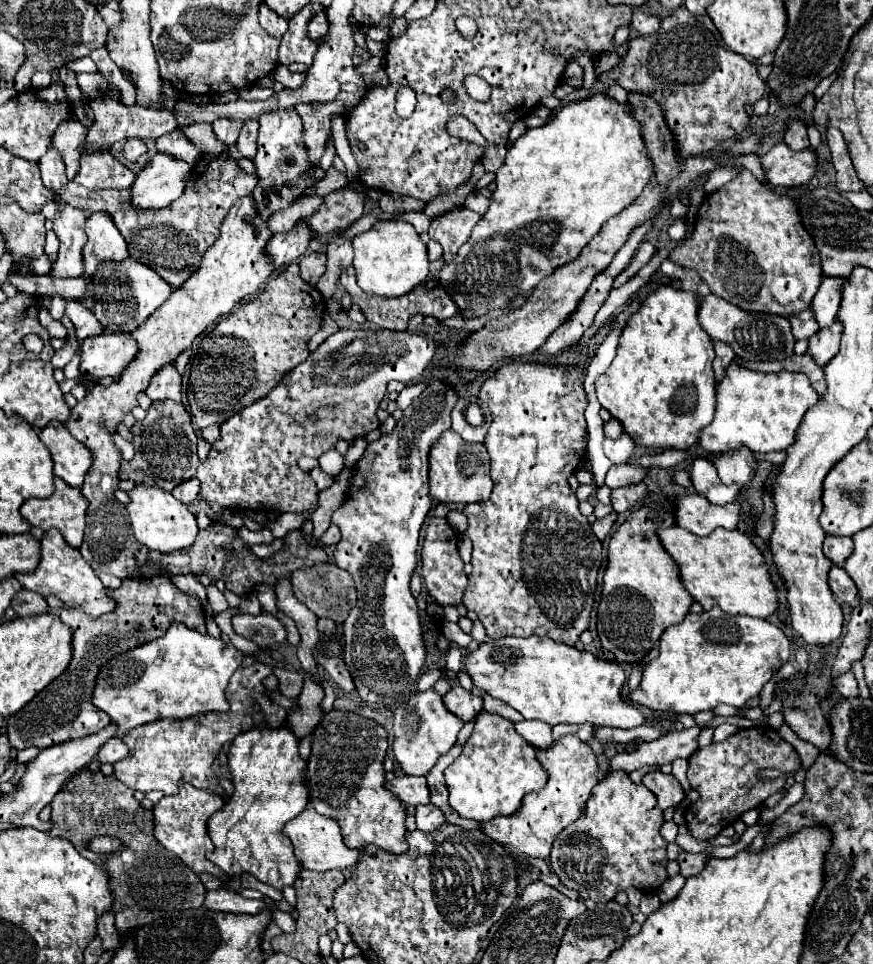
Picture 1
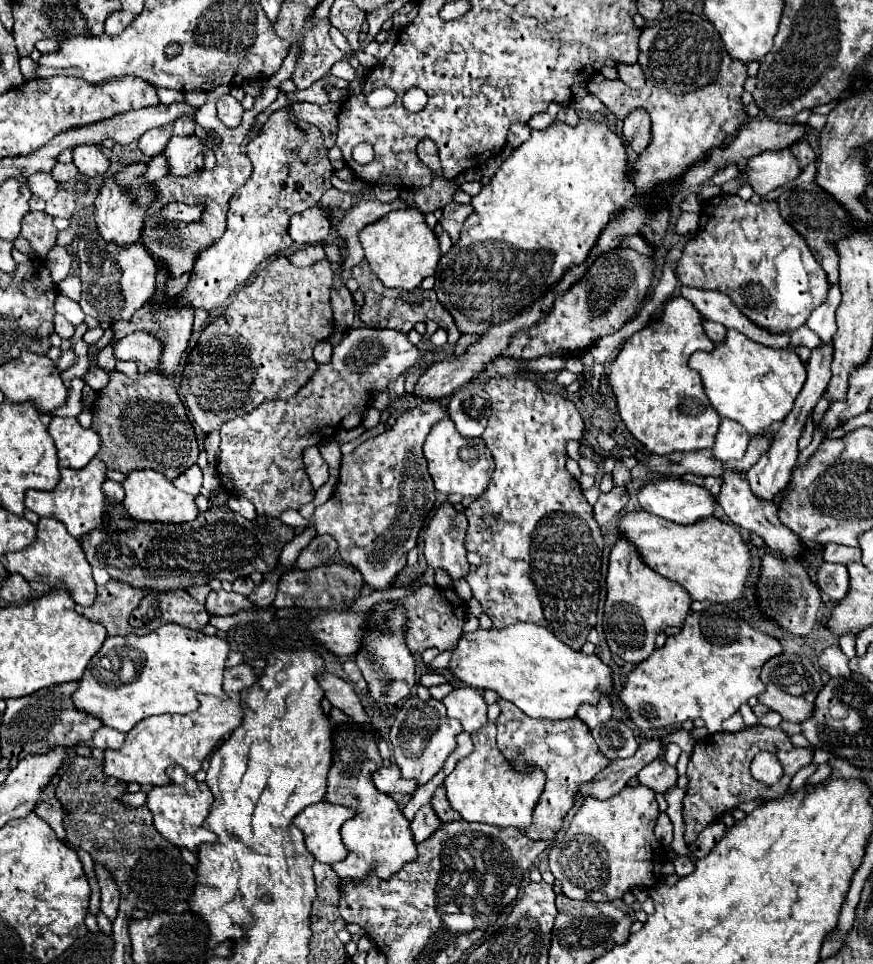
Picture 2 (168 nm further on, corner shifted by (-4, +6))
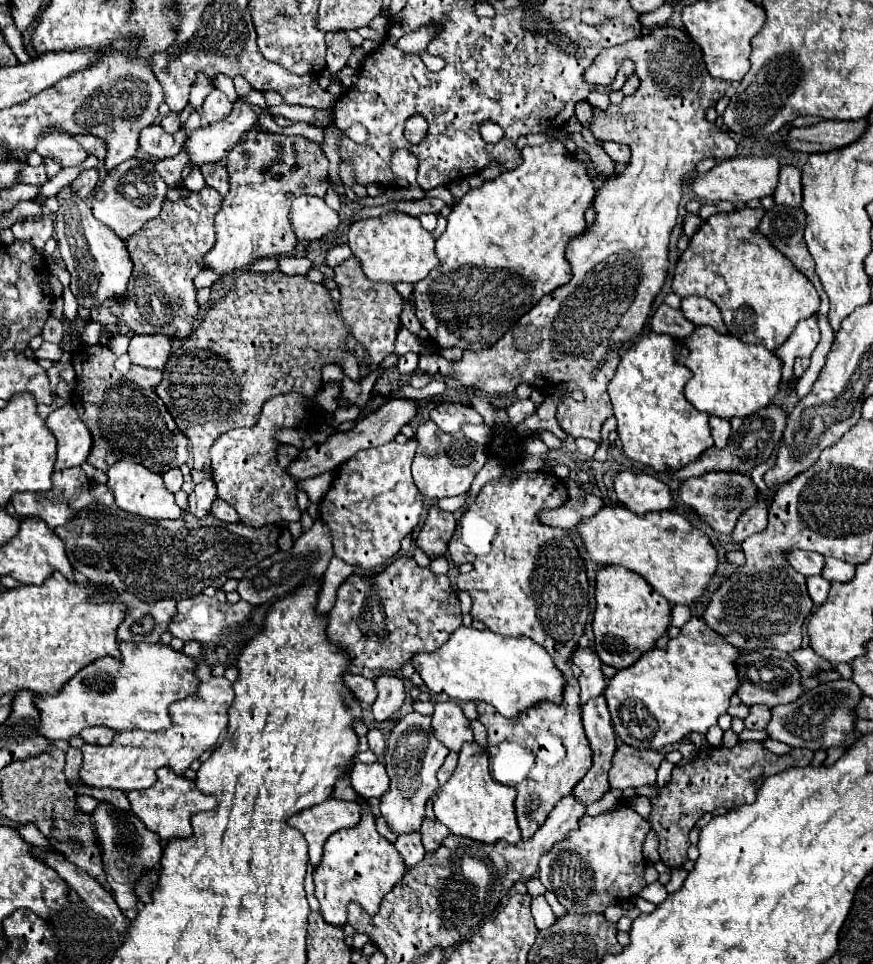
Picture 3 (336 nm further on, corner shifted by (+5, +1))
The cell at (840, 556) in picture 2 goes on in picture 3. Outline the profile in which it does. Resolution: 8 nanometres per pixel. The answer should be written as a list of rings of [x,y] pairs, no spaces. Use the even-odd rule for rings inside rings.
[[[826,558],[826,566],[824,566],[824,572],[822,572],[822,578],[826,578],[828,582],[834,582],[834,580],[850,582],[854,572],[856,572],[854,564],[842,562],[838,558]]]

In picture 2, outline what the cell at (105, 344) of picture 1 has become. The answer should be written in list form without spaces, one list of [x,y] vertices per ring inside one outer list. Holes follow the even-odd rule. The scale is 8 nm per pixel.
[[[143,331],[125,335],[123,339],[111,343],[113,355],[119,361],[135,361],[147,365],[151,371],[157,371],[159,363],[159,353],[161,353],[161,343]]]

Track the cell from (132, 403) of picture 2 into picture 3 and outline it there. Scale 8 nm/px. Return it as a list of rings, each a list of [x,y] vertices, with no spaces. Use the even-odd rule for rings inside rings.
[[[80,344],[72,352],[72,366],[76,370],[72,404],[94,438],[88,462],[108,470],[114,462],[130,458],[158,474],[182,466],[188,460],[188,440],[178,430],[164,402],[154,394],[162,372],[132,364],[128,376],[122,376],[114,370],[114,360],[116,356],[110,348],[102,344]]]

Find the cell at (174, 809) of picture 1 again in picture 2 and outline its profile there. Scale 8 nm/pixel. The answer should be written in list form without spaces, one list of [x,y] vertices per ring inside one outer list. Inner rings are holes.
[[[171,783],[165,787],[153,787],[147,795],[147,807],[153,813],[155,829],[173,845],[185,847],[193,853],[197,853],[199,845],[217,841],[216,834],[203,827],[211,803],[213,803],[213,795],[205,783],[197,783],[195,789],[185,789],[181,785]]]

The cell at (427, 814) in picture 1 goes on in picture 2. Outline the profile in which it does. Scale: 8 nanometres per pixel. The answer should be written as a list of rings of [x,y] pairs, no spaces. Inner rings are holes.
[[[423,805],[411,821],[411,831],[413,831],[415,841],[419,843],[419,841],[427,839],[435,829],[439,829],[439,825],[441,825],[441,821],[439,821],[439,817],[435,817],[435,811],[431,809],[431,805]]]

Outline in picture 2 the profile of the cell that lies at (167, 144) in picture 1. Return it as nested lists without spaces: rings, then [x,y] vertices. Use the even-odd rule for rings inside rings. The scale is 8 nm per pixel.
[[[187,117],[175,121],[175,125],[173,125],[173,133],[175,133],[175,135],[181,135],[181,137],[195,135],[195,121],[193,121],[193,119],[187,119]]]

